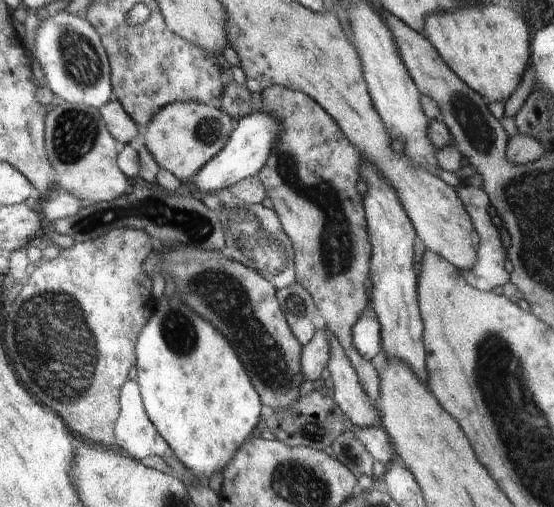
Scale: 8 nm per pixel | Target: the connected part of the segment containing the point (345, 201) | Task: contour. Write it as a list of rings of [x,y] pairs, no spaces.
[[[273,85],[271,88],[267,88],[267,90],[258,97],[259,103],[257,104],[257,107],[260,107],[263,112],[267,112],[267,114],[275,116],[275,118],[281,122],[281,126],[283,126],[281,134],[279,134],[279,136],[277,136],[277,140],[275,140],[275,148],[271,150],[271,156],[269,156],[267,164],[265,164],[265,167],[258,173],[257,176],[266,190],[267,197],[271,200],[271,202],[273,202],[272,210],[275,214],[277,214],[285,235],[293,245],[294,273],[296,276],[296,282],[303,286],[303,288],[305,288],[305,290],[307,290],[307,292],[309,292],[309,294],[313,297],[314,303],[318,308],[317,314],[319,316],[319,323],[325,325],[333,336],[342,344],[343,350],[346,352],[349,362],[351,362],[355,372],[357,373],[361,386],[365,389],[365,392],[372,400],[372,405],[377,407],[380,396],[380,378],[378,371],[375,369],[375,366],[371,363],[371,361],[365,360],[363,356],[359,354],[359,350],[356,349],[352,337],[353,327],[359,320],[359,317],[370,312],[367,305],[369,298],[367,297],[367,286],[365,285],[365,282],[367,282],[367,277],[370,276],[370,256],[372,253],[372,246],[369,240],[368,226],[366,225],[363,197],[359,194],[359,192],[357,192],[356,188],[357,183],[361,180],[361,153],[356,149],[354,144],[351,144],[351,142],[346,139],[346,136],[339,128],[339,125],[335,123],[335,120],[333,120],[331,116],[323,110],[323,107],[319,103],[316,103],[315,100],[313,100],[308,94],[302,93],[301,91],[295,89],[283,88],[282,85]]]

